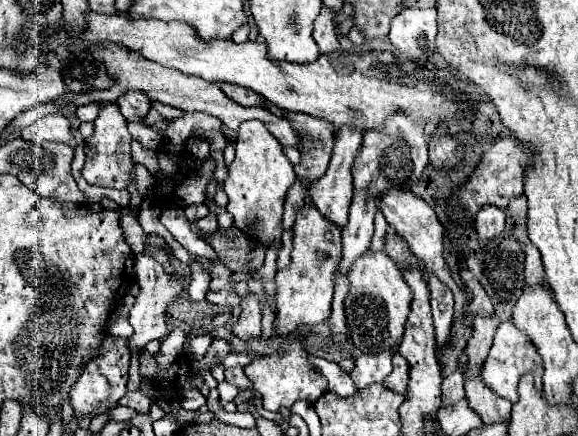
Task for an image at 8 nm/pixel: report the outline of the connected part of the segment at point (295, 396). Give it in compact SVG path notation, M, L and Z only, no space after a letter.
M300 343L290 345L284 351L276 351L272 355L266 355L262 361L252 361L244 367L246 377L254 383L254 387L260 391L264 399L264 407L268 411L278 411L280 407L290 409L298 399L316 401L320 395L326 393L326 379L322 373L314 373L312 365L308 361L308 353Z

